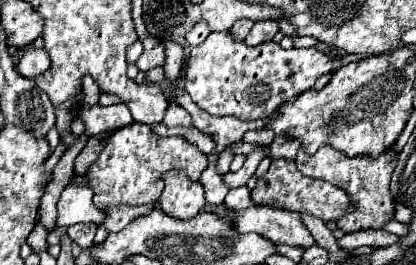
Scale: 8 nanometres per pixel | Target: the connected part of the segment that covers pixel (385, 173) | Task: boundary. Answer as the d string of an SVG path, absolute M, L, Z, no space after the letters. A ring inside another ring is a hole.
M323 145L319 147L317 153L307 155L303 151L299 151L295 163L301 169L303 175L315 177L315 179L323 179L335 187L341 187L343 191L351 193L351 197L355 197L357 209L355 213L351 213L351 217L343 217L343 221L337 221L339 229L345 233L355 233L361 229L381 229L391 217L393 217L393 197L389 193L389 181L391 181L391 173L397 161L397 153L393 153L393 149L389 149L387 153L383 153L383 157L377 157L375 161L365 159L365 157L357 157L357 159L349 159L343 157L343 153L337 153L333 147Z

